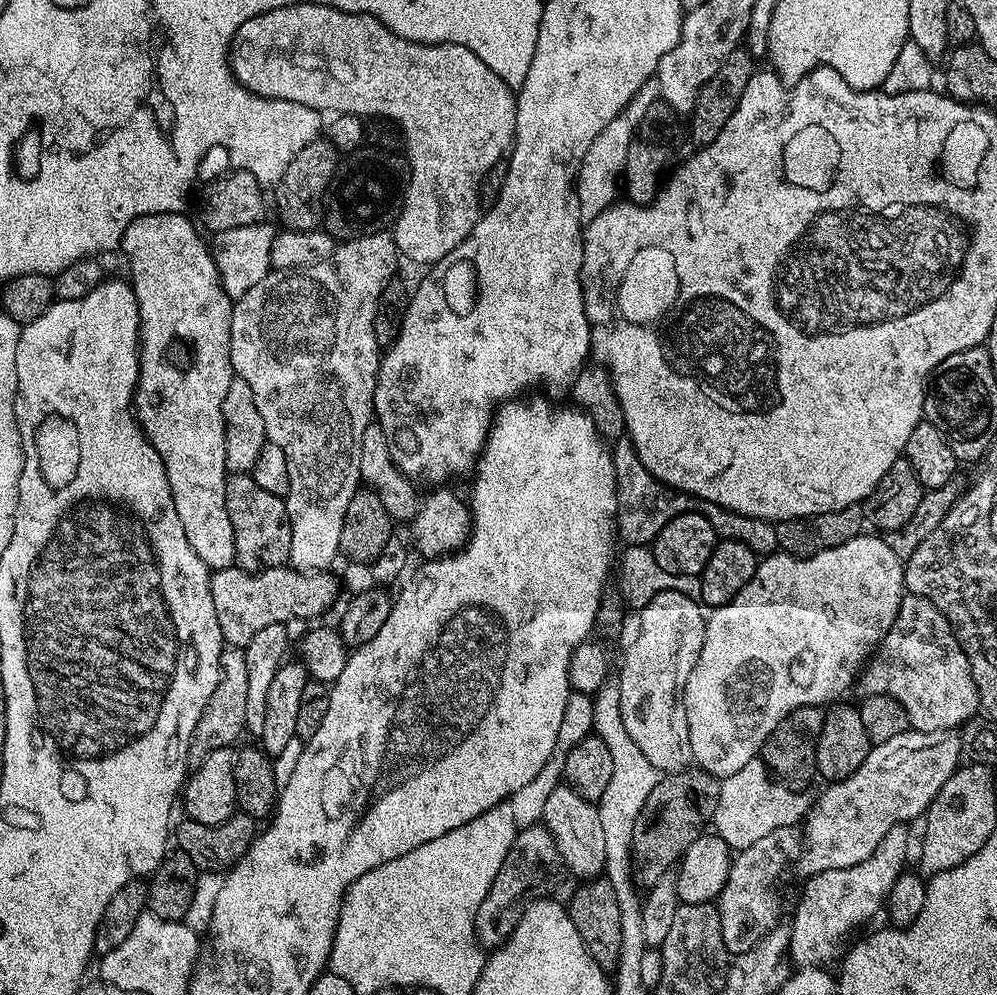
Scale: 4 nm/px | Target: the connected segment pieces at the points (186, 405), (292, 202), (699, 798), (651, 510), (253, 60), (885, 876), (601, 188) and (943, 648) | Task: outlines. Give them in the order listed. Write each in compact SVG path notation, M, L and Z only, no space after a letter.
M163 212L162 214L146 214L134 218L130 226L126 226L124 236L120 239L119 251L128 255L128 268L132 271L130 283L140 311L140 377L136 383L134 411L136 421L140 423L149 442L158 450L162 462L166 466L166 478L170 482L170 490L174 494L174 506L178 510L178 518L182 518L182 530L186 530L186 542L202 558L209 570L233 567L236 559L234 550L234 526L230 526L230 514L226 511L226 482L230 475L226 466L226 430L222 404L226 398L226 390L230 390L230 382L234 379L230 362L230 322L232 321L232 305L234 303L220 285L218 266L214 266L212 249L207 239L200 237L201 229L187 220L184 212Z
M317 138L309 142L306 146L302 146L302 150L298 150L298 154L294 158L294 162L290 162L290 166L286 166L286 170L282 174L282 178L274 186L276 192L276 212L280 215L280 220L285 229L294 232L312 232L315 228L321 227L324 223L324 189L332 180L332 175L336 172L338 163L338 153L336 147L333 146L326 138Z
M689 766L682 772L670 772L657 779L638 822L634 822L632 866L639 883L641 880L644 886L651 886L673 871L690 842L705 831L719 796L720 780L699 766Z
M621 438L611 445L612 461L616 471L616 530L619 539L625 545L651 545L656 539L658 530L666 526L678 514L697 512L714 526L717 537L725 540L741 540L750 550L757 554L771 554L777 551L776 524L762 518L750 518L746 514L738 514L734 510L726 510L714 502L706 502L688 492L677 492L661 480L656 480L646 466L638 458L631 439Z
M294 2L290 6L263 12L242 22L242 26L238 26L234 34L232 45L228 48L228 66L232 69L236 81L255 96L298 102L316 109L321 114L349 112L361 118L384 116L393 121L402 133L402 148L408 151L408 164L412 167L408 172L408 189L403 189L402 203L394 225L396 251L403 259L405 256L416 264L424 264L423 266L434 265L442 258L446 258L446 254L450 254L450 250L454 250L454 246L458 246L474 230L482 215L480 179L484 177L486 170L490 170L490 166L501 163L502 157L511 149L516 134L516 96L513 89L511 92L508 89L511 88L509 81L498 78L498 74L491 72L486 62L482 62L482 58L474 54L474 50L457 44L415 44L413 40L407 40L391 32L378 18L367 16L364 12L343 12L322 2L316 4Z
M896 824L878 842L878 850L874 850L862 862L858 862L849 868L824 868L817 876L812 876L804 884L804 893L796 904L796 917L790 923L790 937L788 940L788 956L793 960L793 965L801 968L818 968L831 965L831 960L839 961L842 956L842 949L845 947L844 936L848 936L859 924L864 924L876 911L883 909L886 904L886 897L890 886L905 871L908 860L908 831L902 824Z
M640 102L633 103L631 106L624 109L620 115L613 118L606 130L602 130L602 134L598 134L598 138L594 138L594 142L590 142L590 150L586 150L586 158L582 158L580 163L580 170L578 179L576 181L576 197L580 203L580 215L584 218L591 218L596 216L602 210L606 210L611 204L617 203L618 196L616 196L616 188L618 192L618 185L622 180L622 173L624 171L624 163L628 157L628 151L632 148L634 143L634 132L637 124L643 121L645 105Z
M905 595L898 606L898 614L890 630L881 638L880 646L872 653L866 667L858 677L858 688L864 696L889 696L899 702L906 710L908 723L917 732L934 730L956 730L981 711L978 690L970 670L970 662L950 626L950 622L930 602L921 596Z

